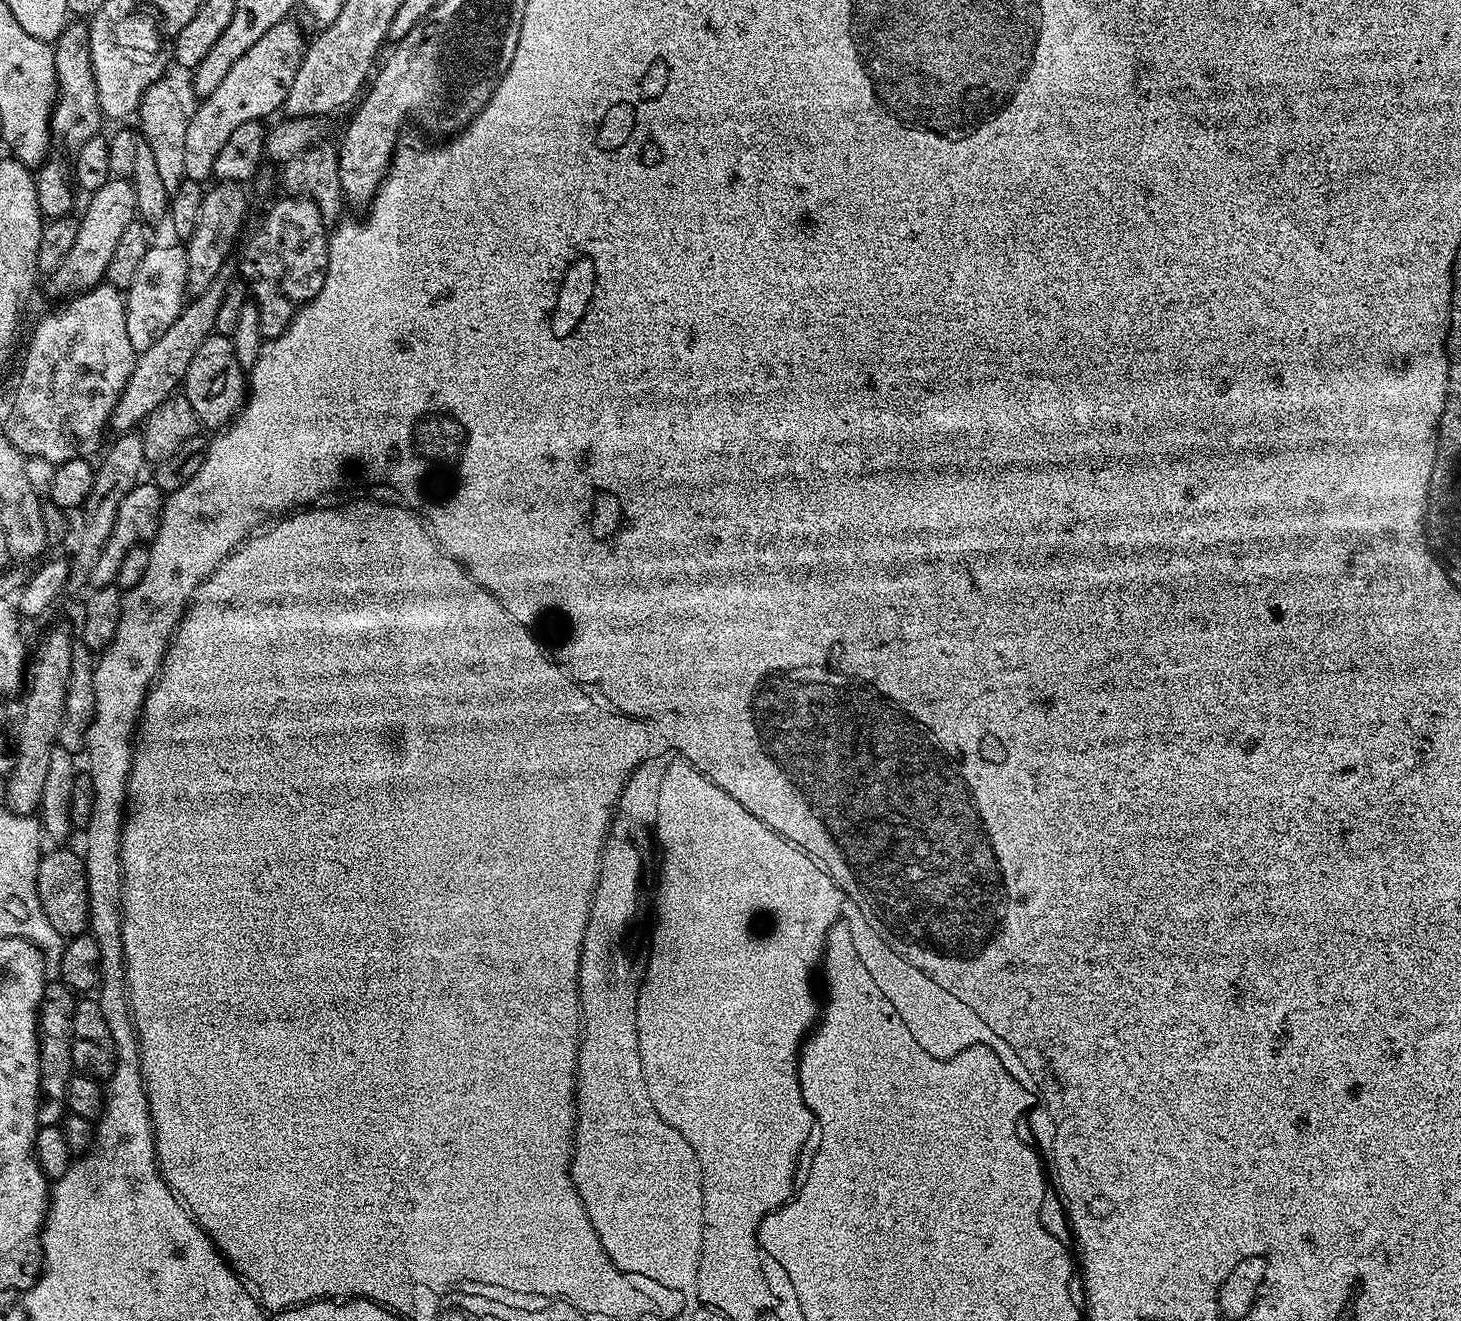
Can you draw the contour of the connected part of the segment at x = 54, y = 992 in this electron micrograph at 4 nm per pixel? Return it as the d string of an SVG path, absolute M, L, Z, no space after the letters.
M63 982L45 983L40 1003L40 1091L42 1099L36 1112L37 1125L59 1125L66 1116L65 1096L68 1080L74 1075L72 1066L72 1013L76 1011L77 997Z

